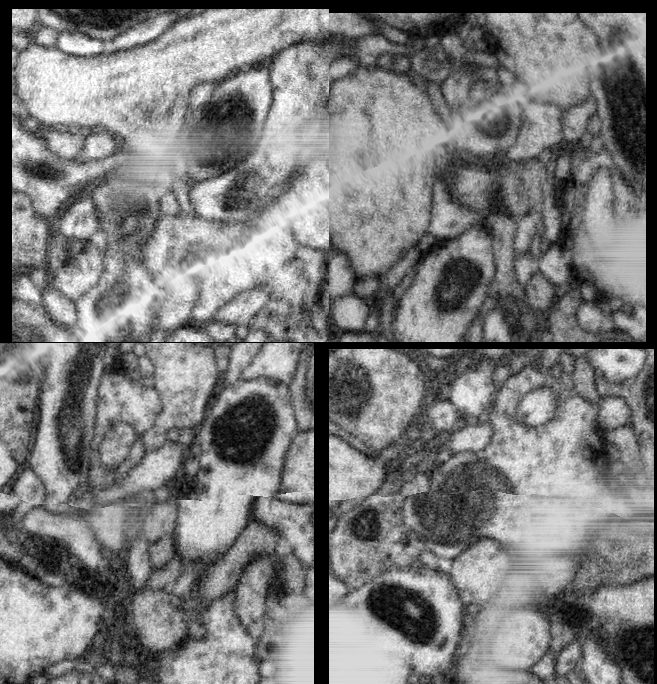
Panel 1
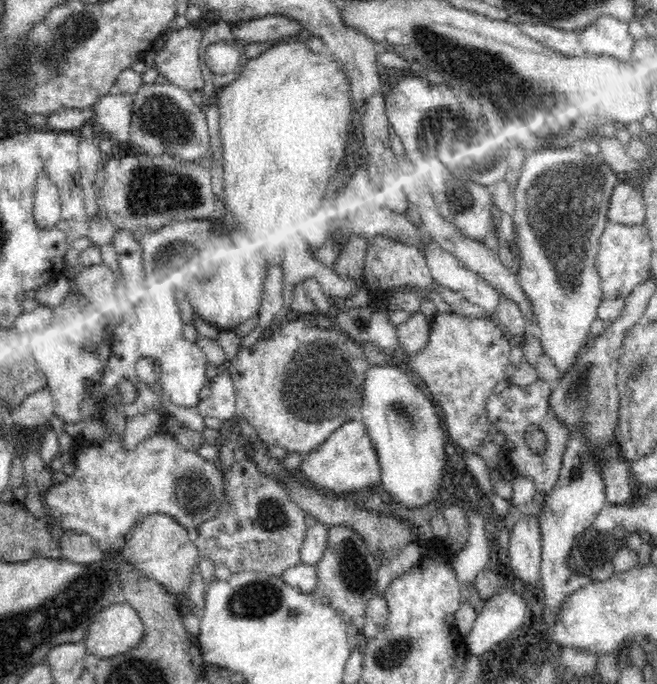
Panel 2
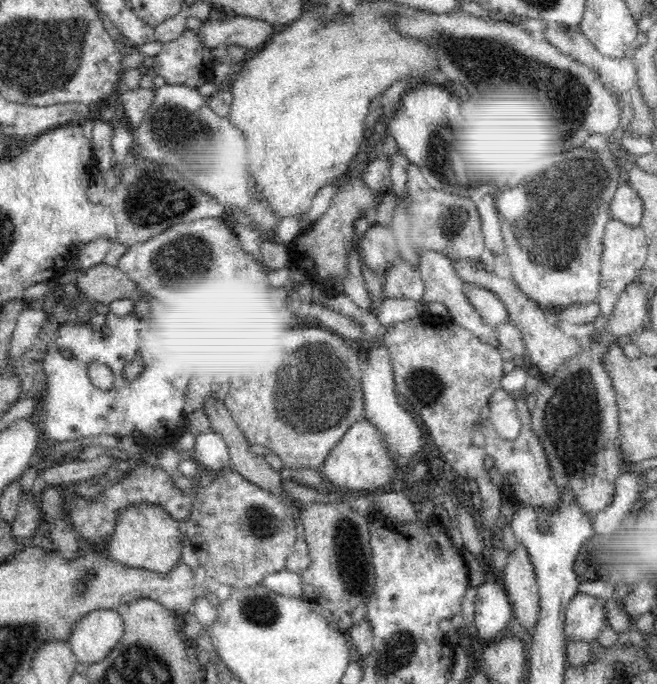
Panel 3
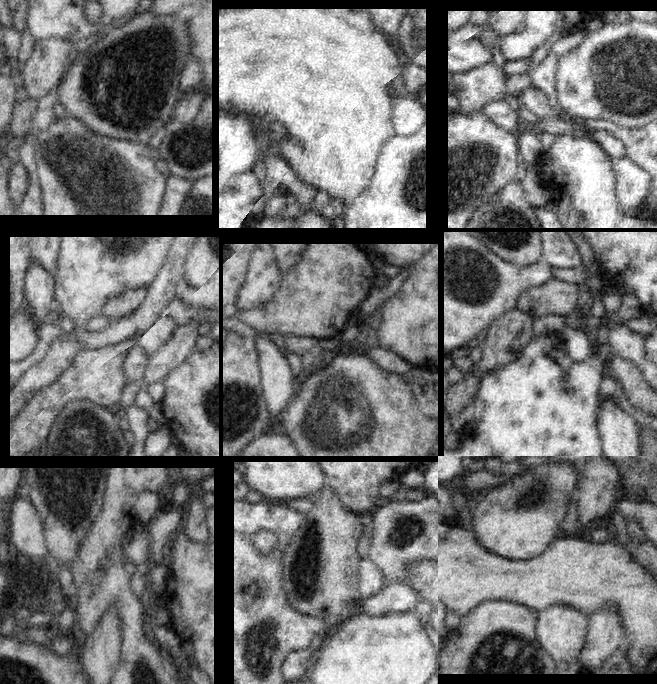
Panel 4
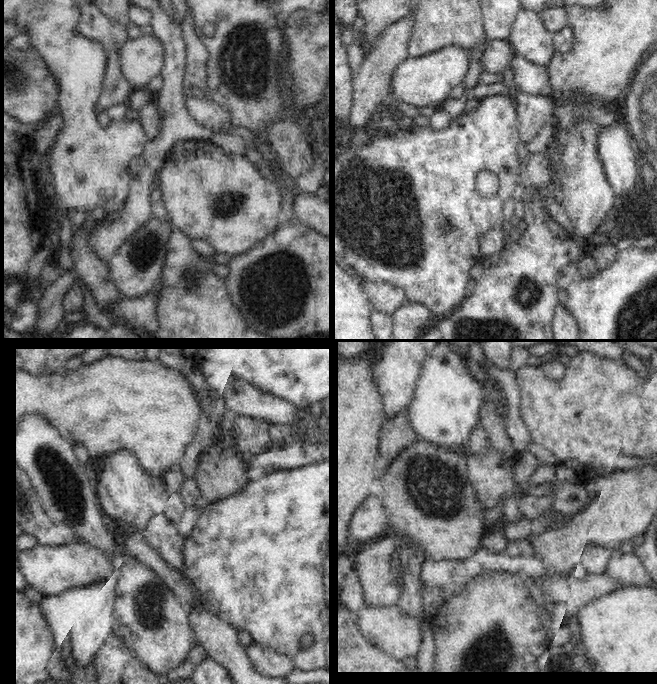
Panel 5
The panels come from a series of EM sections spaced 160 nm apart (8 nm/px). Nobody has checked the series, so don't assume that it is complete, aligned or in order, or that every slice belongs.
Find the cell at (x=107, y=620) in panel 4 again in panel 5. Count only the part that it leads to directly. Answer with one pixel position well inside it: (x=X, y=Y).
(x=566, y=333)

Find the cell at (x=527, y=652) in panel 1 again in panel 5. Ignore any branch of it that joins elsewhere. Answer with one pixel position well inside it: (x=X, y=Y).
(x=393, y=629)

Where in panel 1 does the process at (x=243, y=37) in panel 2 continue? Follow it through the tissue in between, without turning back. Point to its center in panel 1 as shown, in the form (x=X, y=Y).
(x=141, y=95)

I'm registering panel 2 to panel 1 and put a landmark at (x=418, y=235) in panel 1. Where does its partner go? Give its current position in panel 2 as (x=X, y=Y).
(x=226, y=224)

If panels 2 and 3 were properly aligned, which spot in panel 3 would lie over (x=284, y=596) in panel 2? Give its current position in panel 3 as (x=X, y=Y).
(x=277, y=599)

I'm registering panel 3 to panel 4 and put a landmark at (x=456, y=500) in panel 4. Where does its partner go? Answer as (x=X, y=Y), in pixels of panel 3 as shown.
(x=192, y=504)

